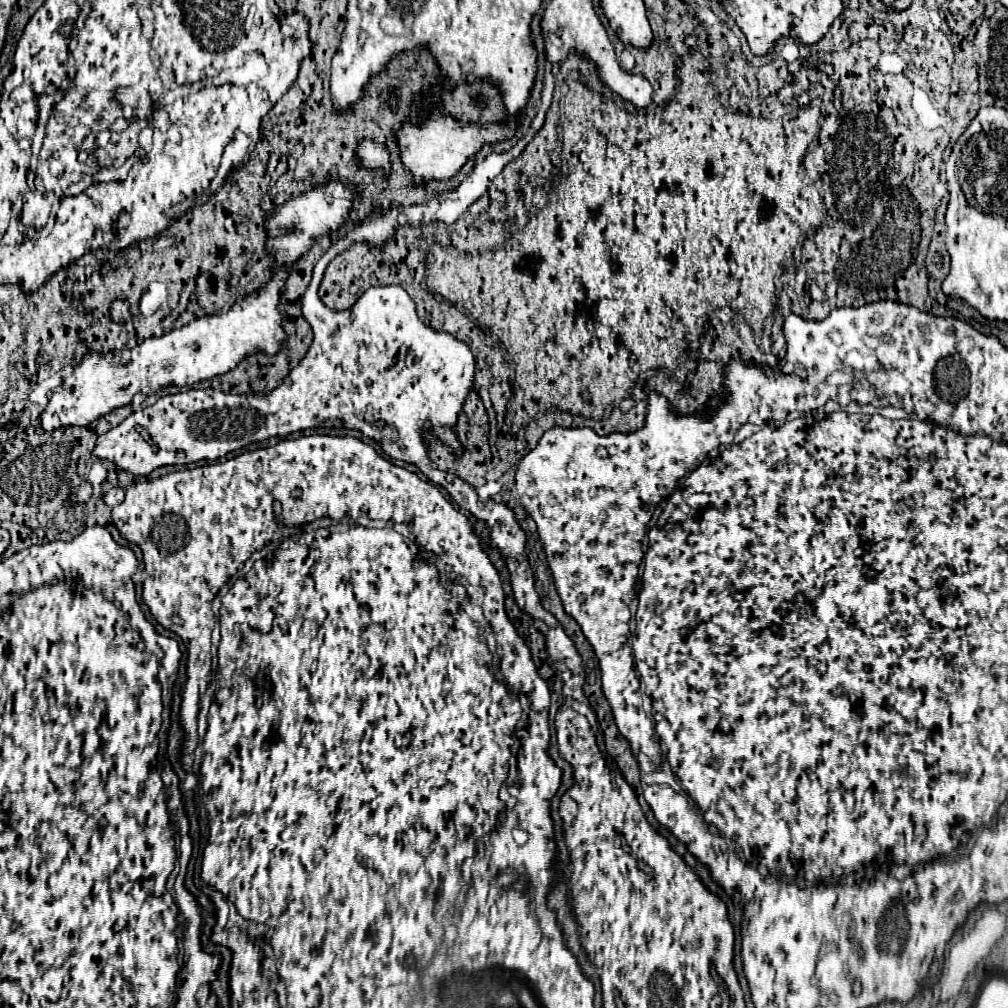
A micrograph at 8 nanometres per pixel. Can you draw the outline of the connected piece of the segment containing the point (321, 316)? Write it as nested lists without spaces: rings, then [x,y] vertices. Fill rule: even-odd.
[[[374,212],[360,226],[356,226],[354,232],[332,244],[332,248],[324,252],[314,266],[312,282],[302,298],[302,314],[314,330],[314,340],[302,362],[292,368],[288,378],[276,390],[266,396],[232,396],[212,388],[190,388],[178,394],[162,396],[156,404],[140,412],[132,412],[122,424],[110,428],[106,434],[100,434],[92,456],[98,460],[110,460],[130,474],[148,476],[160,466],[190,464],[198,460],[212,462],[228,452],[248,446],[250,442],[262,442],[270,436],[288,436],[298,430],[324,426],[324,422],[336,418],[346,428],[360,430],[364,436],[376,440],[390,458],[416,464],[434,484],[446,488],[460,508],[486,522],[490,530],[490,546],[500,550],[506,560],[516,604],[530,618],[542,620],[548,626],[544,634],[548,662],[564,662],[564,670],[560,672],[564,696],[584,702],[582,658],[560,622],[542,608],[524,550],[526,534],[514,518],[514,512],[490,514],[490,518],[484,516],[476,490],[472,490],[472,486],[456,474],[432,468],[428,458],[428,446],[424,444],[426,430],[430,430],[440,442],[455,443],[456,453],[463,452],[453,428],[474,382],[474,354],[452,334],[436,332],[424,326],[416,314],[414,300],[402,286],[370,288],[356,300],[354,306],[340,312],[326,308],[318,296],[318,286],[328,262],[356,242],[376,246]],[[388,426],[396,430],[396,440],[392,442],[384,438],[384,430]]]

